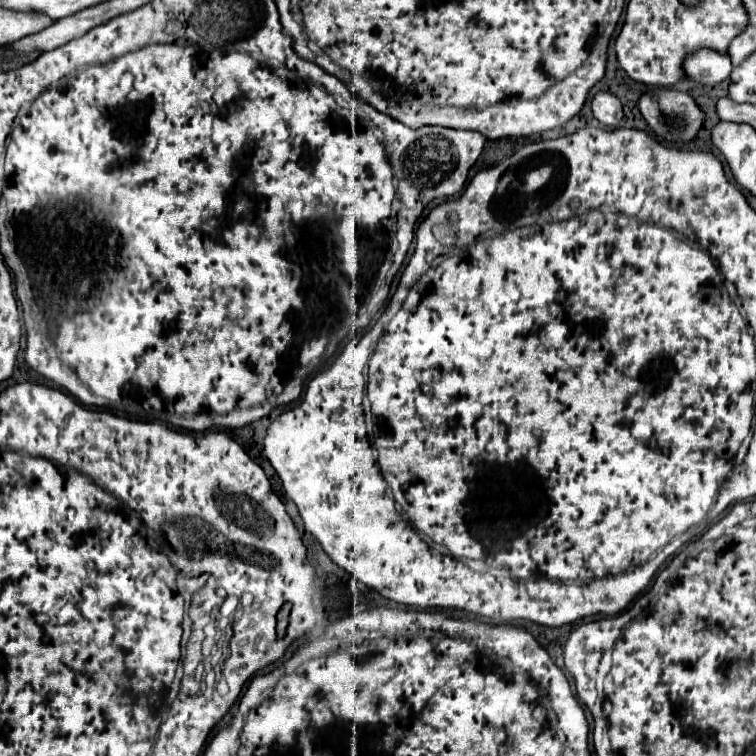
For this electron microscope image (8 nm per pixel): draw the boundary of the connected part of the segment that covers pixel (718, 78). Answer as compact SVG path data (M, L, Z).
M700 48L684 58L682 68L688 80L696 84L704 84L704 86L716 86L730 76L732 60L728 52Z

